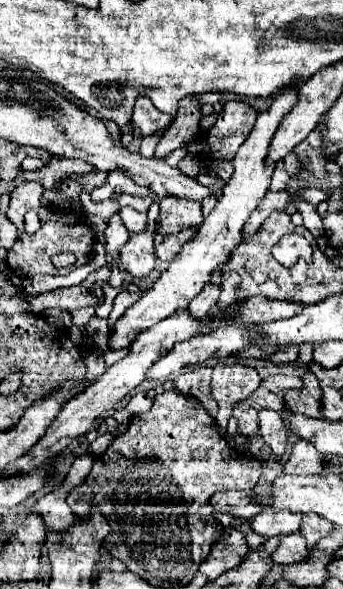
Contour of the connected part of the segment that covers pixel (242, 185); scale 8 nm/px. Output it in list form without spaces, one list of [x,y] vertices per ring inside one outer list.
[[[290,87],[290,89],[286,89],[286,91],[282,91],[282,93],[278,93],[274,97],[274,103],[272,103],[272,107],[268,111],[258,115],[254,129],[250,131],[248,139],[242,143],[242,147],[238,149],[236,157],[232,159],[234,173],[232,173],[230,181],[224,185],[222,197],[218,199],[216,207],[204,219],[204,223],[198,229],[198,233],[182,247],[182,251],[170,263],[170,267],[156,279],[156,283],[116,323],[116,331],[112,333],[110,349],[126,349],[136,339],[138,333],[150,329],[152,325],[160,323],[168,315],[174,315],[176,311],[186,309],[188,303],[210,281],[212,273],[222,263],[228,261],[232,249],[236,245],[240,245],[240,241],[242,241],[242,227],[244,227],[246,219],[250,217],[250,213],[258,207],[262,197],[266,195],[266,191],[270,187],[270,181],[272,181],[274,167],[266,165],[266,153],[268,153],[268,147],[270,147],[272,135],[276,133],[276,129],[278,129],[280,121],[284,119],[284,115],[294,107],[296,99],[298,99],[296,87]]]

